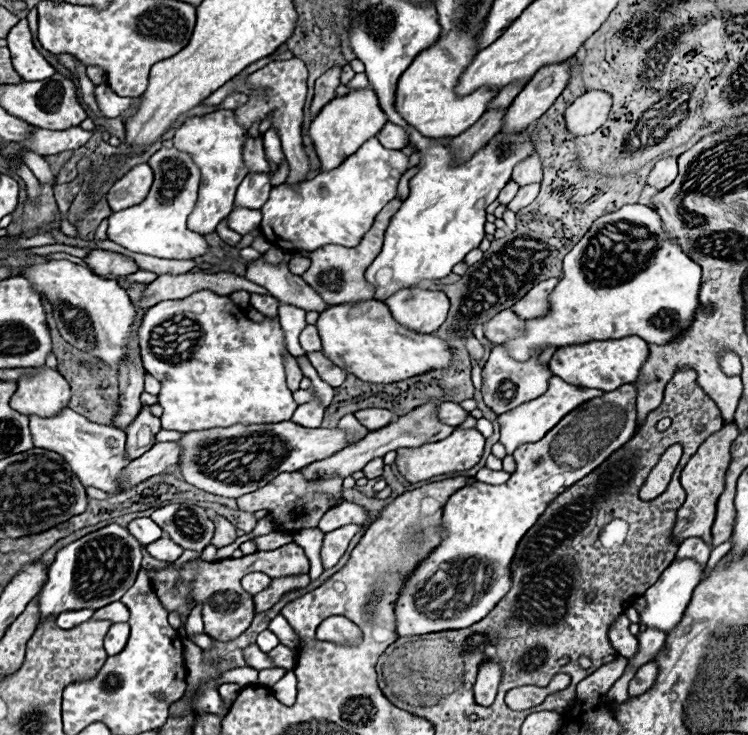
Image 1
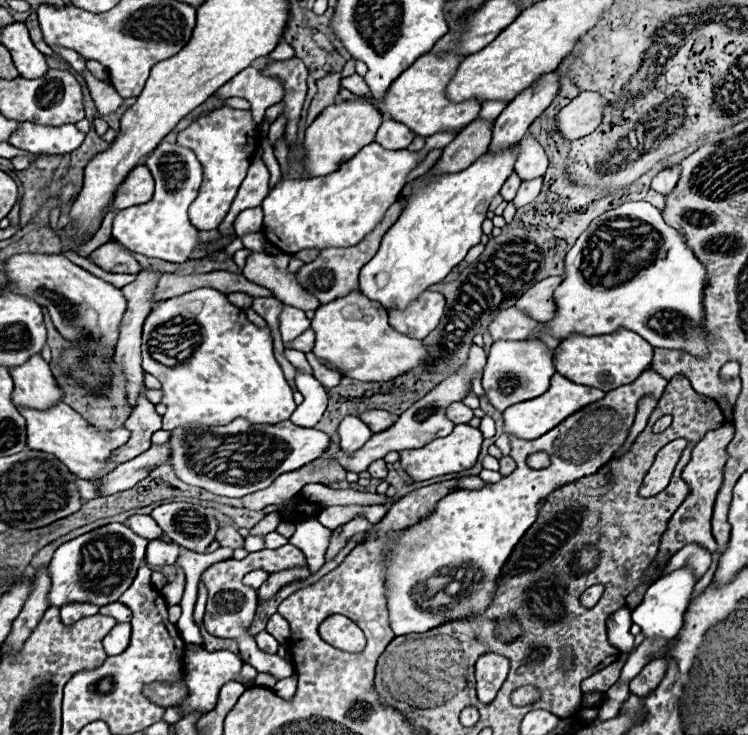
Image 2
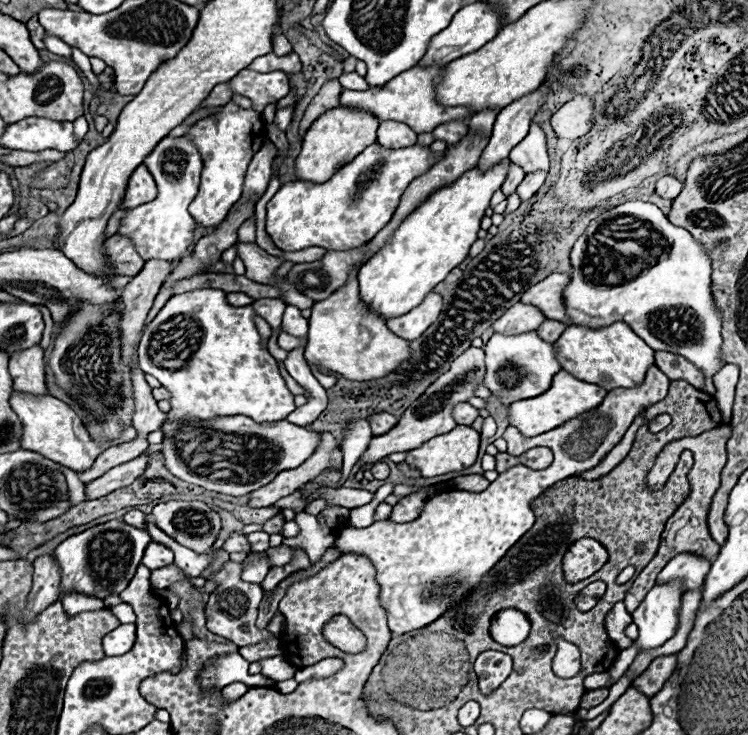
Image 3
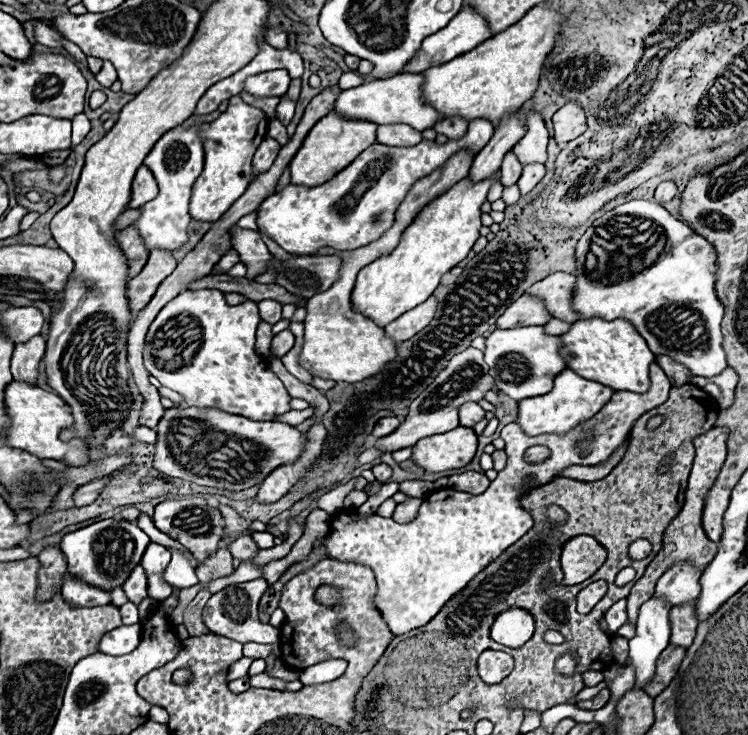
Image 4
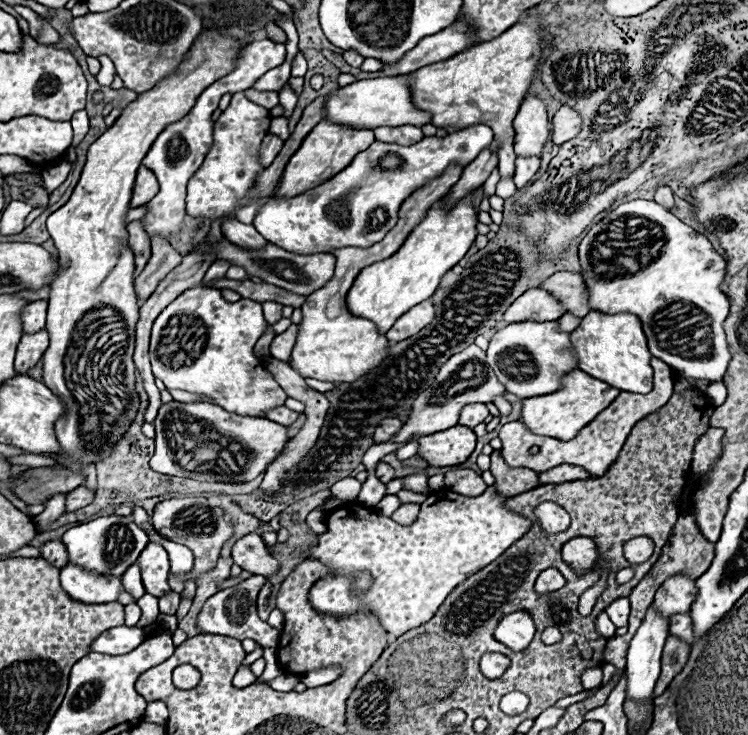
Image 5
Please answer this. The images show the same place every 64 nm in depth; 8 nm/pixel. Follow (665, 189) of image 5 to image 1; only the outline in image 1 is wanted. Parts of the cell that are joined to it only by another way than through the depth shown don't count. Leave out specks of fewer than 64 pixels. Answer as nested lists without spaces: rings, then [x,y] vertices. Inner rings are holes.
[[[670,156],[670,158],[662,158],[656,162],[656,166],[650,170],[650,176],[648,176],[648,184],[654,186],[654,188],[666,188],[674,178],[676,178],[676,172],[678,172],[678,166],[676,166],[676,158]]]

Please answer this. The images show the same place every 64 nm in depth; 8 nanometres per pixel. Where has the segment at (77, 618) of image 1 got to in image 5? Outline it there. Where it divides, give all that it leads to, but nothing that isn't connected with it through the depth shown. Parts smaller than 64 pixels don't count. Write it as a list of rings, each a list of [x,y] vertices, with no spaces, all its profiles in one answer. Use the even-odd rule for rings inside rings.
[[[68,564],[62,568],[60,584],[72,600],[84,604],[106,604],[108,600],[116,600],[122,588],[120,580],[92,576],[90,572],[84,572],[84,568],[76,568],[76,564]]]

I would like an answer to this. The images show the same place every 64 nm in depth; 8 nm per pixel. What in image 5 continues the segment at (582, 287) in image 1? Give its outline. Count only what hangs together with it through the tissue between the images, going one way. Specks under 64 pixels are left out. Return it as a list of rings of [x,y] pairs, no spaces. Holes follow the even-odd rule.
[[[632,200],[632,202],[620,204],[604,220],[596,222],[590,228],[590,232],[582,238],[578,246],[578,258],[582,266],[584,284],[588,284],[586,286],[588,304],[594,312],[604,312],[604,314],[628,312],[628,314],[640,316],[638,320],[642,322],[652,356],[680,370],[686,378],[718,382],[724,376],[726,366],[730,362],[726,334],[722,330],[730,304],[726,296],[720,292],[726,264],[724,264],[724,258],[712,248],[712,244],[708,242],[704,234],[698,234],[694,228],[678,220],[672,212],[668,212],[664,206],[656,204],[654,200]],[[698,310],[710,322],[708,338],[712,340],[712,352],[706,356],[688,358],[684,352],[684,346],[690,346],[690,348],[698,346],[698,322],[700,322]]]

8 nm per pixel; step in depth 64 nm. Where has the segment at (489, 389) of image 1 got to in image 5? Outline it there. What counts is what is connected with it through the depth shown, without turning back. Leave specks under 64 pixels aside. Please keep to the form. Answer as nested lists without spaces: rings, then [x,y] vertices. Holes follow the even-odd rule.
[[[518,322],[518,324],[508,324],[506,328],[498,330],[490,338],[490,346],[486,350],[486,360],[496,378],[506,386],[506,392],[518,396],[518,398],[532,398],[532,396],[544,396],[550,392],[556,392],[560,386],[560,378],[568,374],[570,370],[576,368],[572,344],[570,344],[570,334],[568,332],[558,332],[556,322]]]

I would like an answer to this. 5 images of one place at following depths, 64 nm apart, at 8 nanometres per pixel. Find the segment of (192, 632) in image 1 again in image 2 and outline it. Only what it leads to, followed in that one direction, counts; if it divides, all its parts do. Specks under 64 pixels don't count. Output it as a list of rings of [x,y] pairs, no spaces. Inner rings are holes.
[[[202,583],[198,584],[198,597],[196,601],[196,608],[194,608],[194,614],[192,614],[192,620],[196,626],[202,624],[202,616],[204,616],[208,594],[205,586]]]

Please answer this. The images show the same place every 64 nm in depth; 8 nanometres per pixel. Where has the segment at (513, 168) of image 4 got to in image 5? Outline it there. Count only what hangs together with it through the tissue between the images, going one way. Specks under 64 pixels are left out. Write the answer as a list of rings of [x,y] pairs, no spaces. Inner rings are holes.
[[[528,16],[526,22],[514,24],[494,40],[476,44],[444,62],[424,66],[416,74],[408,74],[414,102],[420,110],[432,114],[434,126],[468,128],[472,124],[488,124],[494,130],[494,138],[500,140],[498,172],[502,178],[514,178],[512,120],[530,90],[544,48],[542,16]]]

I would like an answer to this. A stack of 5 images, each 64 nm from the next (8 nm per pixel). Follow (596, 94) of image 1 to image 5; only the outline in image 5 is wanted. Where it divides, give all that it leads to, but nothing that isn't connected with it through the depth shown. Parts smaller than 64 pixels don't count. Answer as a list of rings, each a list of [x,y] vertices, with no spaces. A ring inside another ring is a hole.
[[[562,106],[554,114],[552,124],[554,124],[554,132],[552,132],[552,142],[554,144],[564,144],[564,142],[572,140],[582,130],[580,114],[570,106]]]

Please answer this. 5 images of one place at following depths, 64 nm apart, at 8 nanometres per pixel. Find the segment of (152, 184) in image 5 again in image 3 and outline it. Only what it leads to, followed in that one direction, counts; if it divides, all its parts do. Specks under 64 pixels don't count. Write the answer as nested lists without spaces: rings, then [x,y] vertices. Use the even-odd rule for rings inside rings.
[[[140,164],[132,172],[132,176],[128,180],[128,186],[126,186],[126,192],[124,192],[124,198],[122,198],[120,208],[134,208],[134,206],[146,204],[146,202],[150,202],[154,198],[156,198],[154,178],[148,172],[148,168],[144,164]]]

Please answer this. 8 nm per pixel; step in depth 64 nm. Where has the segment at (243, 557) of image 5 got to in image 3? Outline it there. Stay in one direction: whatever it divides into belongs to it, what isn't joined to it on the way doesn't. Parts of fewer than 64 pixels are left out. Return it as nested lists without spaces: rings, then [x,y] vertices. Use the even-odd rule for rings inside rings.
[[[232,532],[232,534],[226,538],[226,542],[224,542],[222,548],[224,548],[226,552],[250,552],[250,544],[248,544],[246,536],[244,536],[244,534],[238,534],[238,532]],[[286,564],[286,566],[280,566],[280,568],[274,568],[274,570],[270,570],[268,572],[268,576],[264,578],[264,582],[262,582],[262,590],[264,590],[264,594],[268,594],[268,592],[272,592],[284,578],[288,578],[292,572],[290,572],[290,564]]]

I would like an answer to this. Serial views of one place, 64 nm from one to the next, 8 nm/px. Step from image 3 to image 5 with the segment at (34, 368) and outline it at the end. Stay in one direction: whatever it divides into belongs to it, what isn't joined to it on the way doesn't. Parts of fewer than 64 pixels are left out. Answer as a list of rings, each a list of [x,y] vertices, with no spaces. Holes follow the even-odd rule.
[[[46,330],[22,336],[18,350],[16,350],[16,358],[14,358],[16,374],[28,374],[36,366],[36,362],[42,358],[46,348],[48,348]]]

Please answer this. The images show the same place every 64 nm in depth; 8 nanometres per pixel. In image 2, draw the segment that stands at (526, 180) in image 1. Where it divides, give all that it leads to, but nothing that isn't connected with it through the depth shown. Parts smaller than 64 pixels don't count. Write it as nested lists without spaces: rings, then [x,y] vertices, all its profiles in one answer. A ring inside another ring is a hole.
[[[532,136],[524,138],[520,142],[520,154],[514,164],[514,172],[520,176],[520,180],[526,182],[526,180],[544,176],[546,166],[548,166],[548,158],[546,158],[542,146]]]

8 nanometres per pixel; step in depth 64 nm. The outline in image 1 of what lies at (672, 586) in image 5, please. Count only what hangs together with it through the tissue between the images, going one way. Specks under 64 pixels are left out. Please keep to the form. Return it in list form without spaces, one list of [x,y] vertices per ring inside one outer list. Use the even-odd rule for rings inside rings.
[[[688,538],[680,544],[676,558],[692,558],[692,560],[696,558],[696,562],[706,564],[708,558],[710,558],[710,552],[712,552],[712,546],[708,546],[704,540]]]

